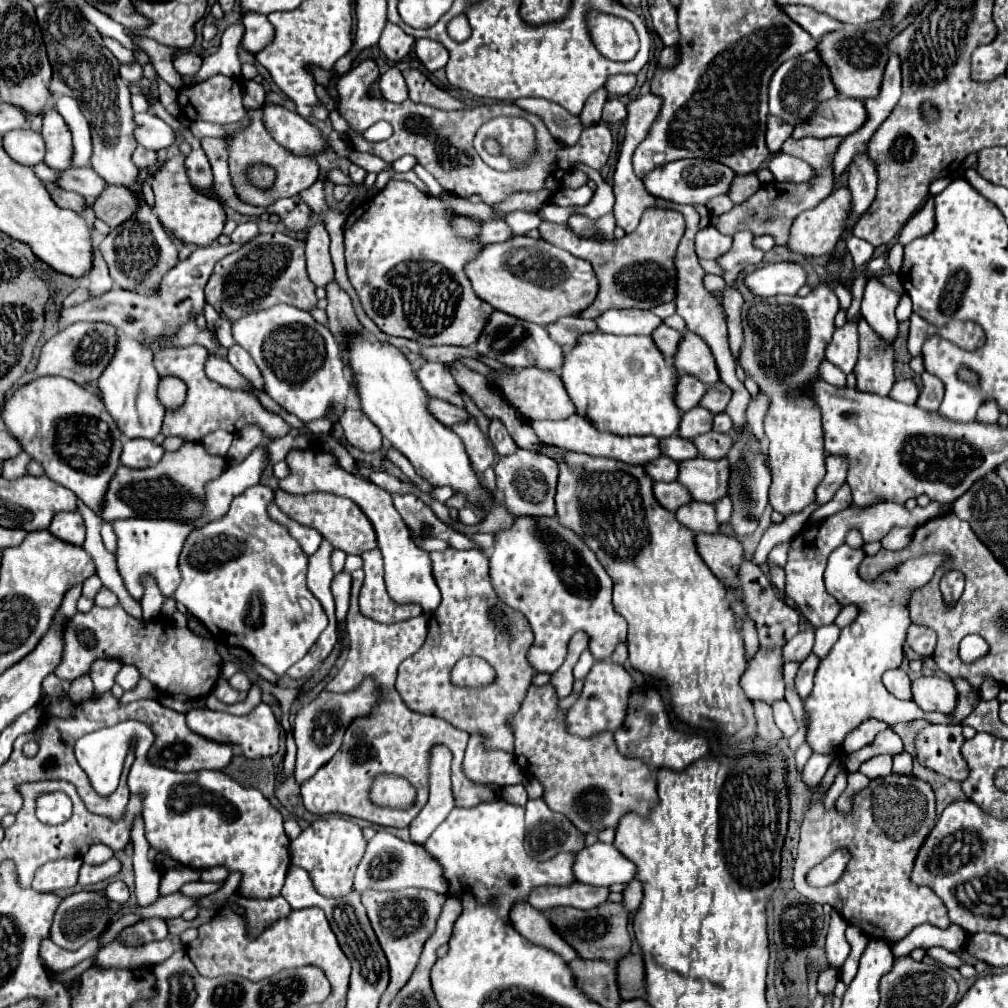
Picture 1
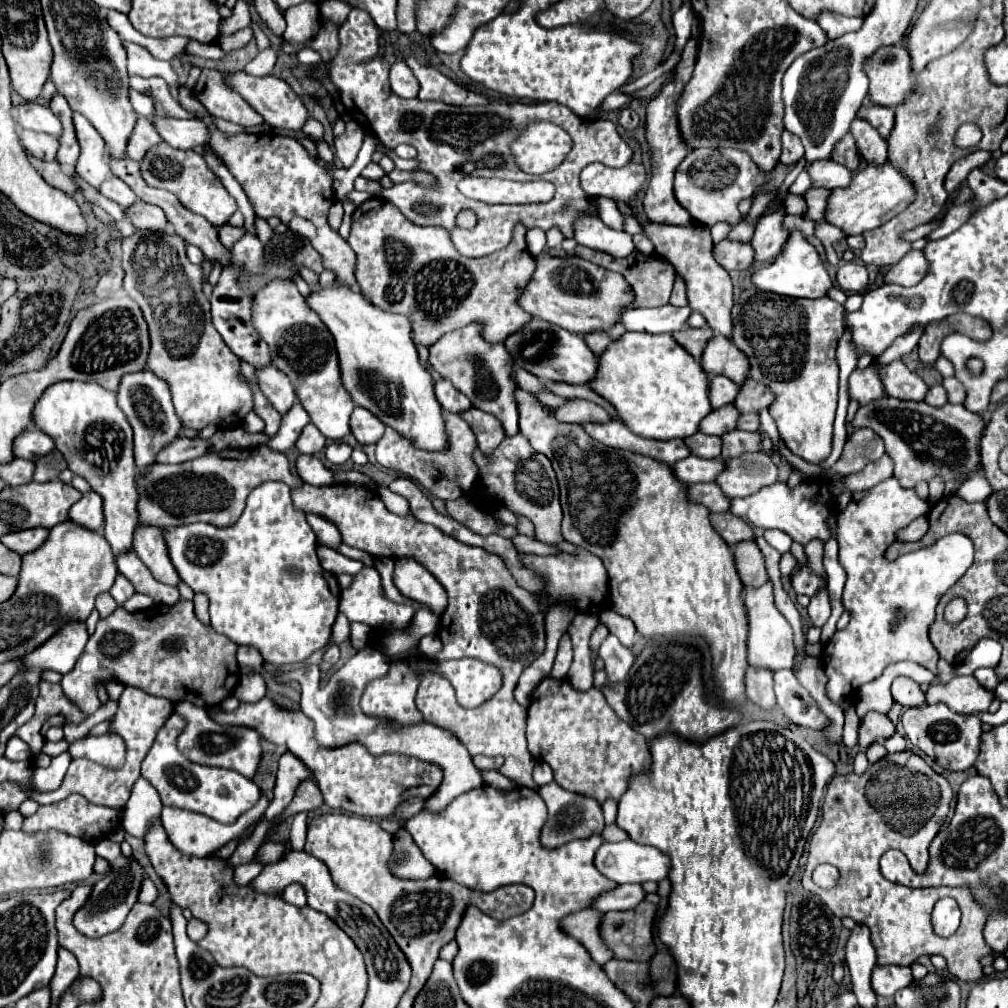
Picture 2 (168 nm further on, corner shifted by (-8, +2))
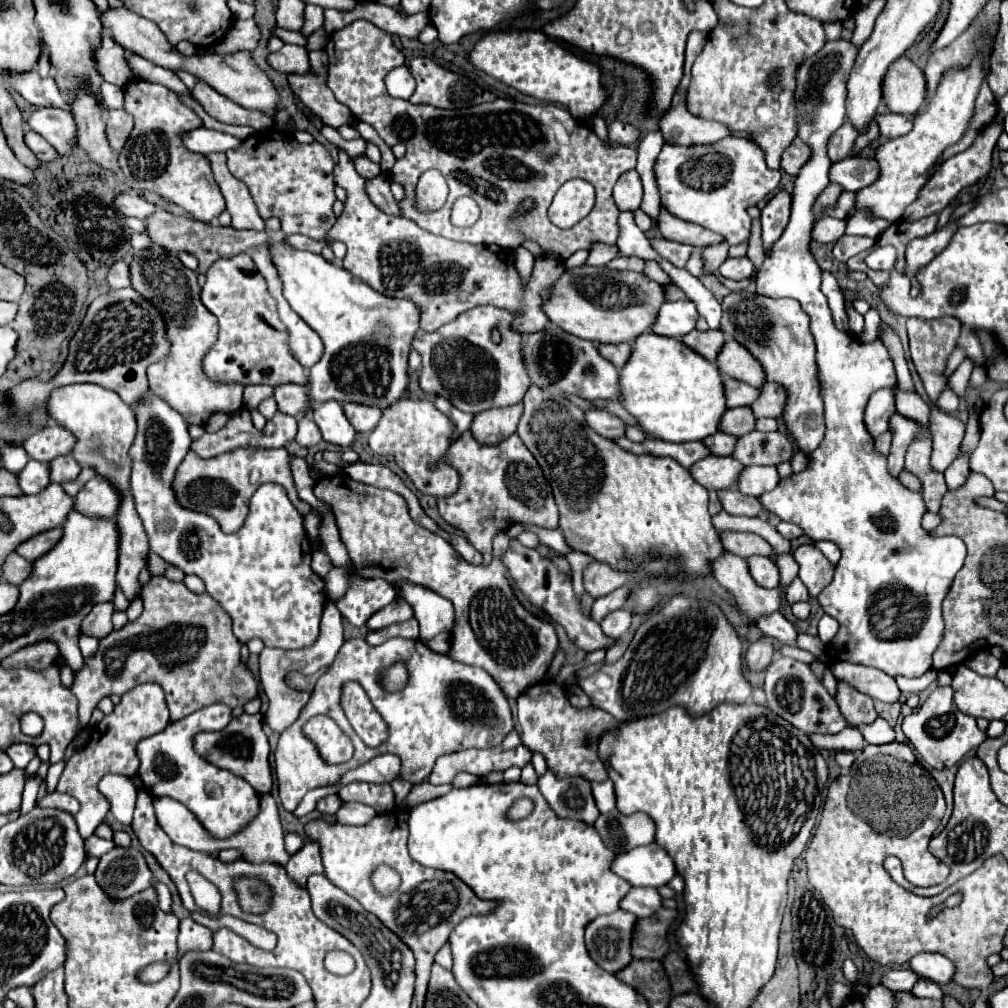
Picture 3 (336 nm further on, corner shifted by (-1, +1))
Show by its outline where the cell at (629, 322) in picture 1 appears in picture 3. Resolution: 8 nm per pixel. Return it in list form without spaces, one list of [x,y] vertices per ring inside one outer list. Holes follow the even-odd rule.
[[[691,300],[665,302],[659,310],[657,322],[653,324],[651,332],[657,332],[659,336],[683,338],[695,328],[697,320],[699,320],[699,312]]]

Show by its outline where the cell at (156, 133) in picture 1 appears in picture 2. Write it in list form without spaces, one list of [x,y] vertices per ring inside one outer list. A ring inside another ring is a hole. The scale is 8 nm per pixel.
[[[154,117],[152,125],[156,127],[162,141],[166,141],[174,149],[192,149],[194,145],[202,145],[208,141],[208,129],[200,119],[170,119],[170,117]]]

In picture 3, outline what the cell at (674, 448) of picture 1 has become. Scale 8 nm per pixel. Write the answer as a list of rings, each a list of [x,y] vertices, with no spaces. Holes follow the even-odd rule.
[[[717,432],[713,434],[713,438],[705,438],[703,442],[709,442],[709,450],[713,450],[717,456],[731,456],[737,444],[737,438],[725,432]]]

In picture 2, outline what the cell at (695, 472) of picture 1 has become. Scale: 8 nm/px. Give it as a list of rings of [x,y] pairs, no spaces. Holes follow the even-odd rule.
[[[744,453],[724,461],[724,471],[716,477],[716,485],[724,491],[724,497],[736,499],[772,485],[776,475],[776,463],[766,453]]]

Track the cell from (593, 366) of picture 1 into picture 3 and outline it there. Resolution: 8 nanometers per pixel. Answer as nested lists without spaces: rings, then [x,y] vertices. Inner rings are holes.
[[[653,332],[635,340],[633,354],[621,368],[621,388],[625,410],[639,420],[645,434],[669,442],[703,440],[719,432],[721,416],[729,408],[717,364],[705,360],[681,340]]]

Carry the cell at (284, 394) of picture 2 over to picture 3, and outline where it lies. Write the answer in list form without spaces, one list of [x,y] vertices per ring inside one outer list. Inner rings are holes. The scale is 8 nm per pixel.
[[[279,386],[275,388],[275,396],[277,400],[277,406],[279,410],[285,410],[285,414],[291,414],[291,416],[305,416],[313,410],[311,406],[311,398],[307,396],[307,388],[305,386]]]

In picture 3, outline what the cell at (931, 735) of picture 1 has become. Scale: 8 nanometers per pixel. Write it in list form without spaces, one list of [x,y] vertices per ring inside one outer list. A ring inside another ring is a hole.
[[[937,686],[929,698],[923,702],[923,706],[919,706],[917,710],[913,710],[905,720],[903,720],[903,732],[909,738],[909,742],[915,746],[915,750],[923,756],[923,760],[937,768],[951,768],[957,762],[963,760],[963,756],[977,748],[987,734],[981,732],[977,728],[977,722],[973,716],[963,714],[955,702],[953,702],[953,688],[951,686]]]

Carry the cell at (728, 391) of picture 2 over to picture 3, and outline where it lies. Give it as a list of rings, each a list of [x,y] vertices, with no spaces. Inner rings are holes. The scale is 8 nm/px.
[[[729,378],[729,380],[725,380],[725,394],[729,398],[729,406],[737,408],[737,406],[753,404],[759,398],[761,388],[755,388],[755,386],[749,386],[745,382]]]

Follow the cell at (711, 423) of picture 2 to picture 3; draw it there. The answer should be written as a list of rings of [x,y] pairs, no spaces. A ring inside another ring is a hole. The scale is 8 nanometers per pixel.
[[[749,406],[731,408],[729,414],[725,414],[725,418],[721,420],[721,430],[733,436],[745,436],[755,430],[755,422],[757,418]]]

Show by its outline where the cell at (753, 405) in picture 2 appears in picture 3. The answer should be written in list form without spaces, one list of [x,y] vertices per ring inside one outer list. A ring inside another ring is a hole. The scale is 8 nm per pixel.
[[[765,382],[761,388],[761,398],[753,402],[753,412],[757,418],[779,418],[787,404],[787,390],[777,382]]]

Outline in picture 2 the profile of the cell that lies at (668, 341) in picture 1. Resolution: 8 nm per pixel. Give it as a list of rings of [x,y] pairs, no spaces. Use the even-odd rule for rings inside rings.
[[[684,327],[676,333],[672,333],[674,341],[680,343],[694,359],[700,359],[702,351],[704,351],[704,345],[708,341],[708,337],[712,337],[712,329],[708,327],[700,327],[700,329],[692,329],[692,327]]]

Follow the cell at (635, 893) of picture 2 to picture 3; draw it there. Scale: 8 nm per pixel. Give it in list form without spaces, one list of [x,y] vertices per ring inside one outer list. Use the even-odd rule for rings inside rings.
[[[633,888],[621,900],[621,908],[637,914],[639,918],[647,918],[655,914],[661,908],[661,904],[663,904],[663,898],[655,888]]]

